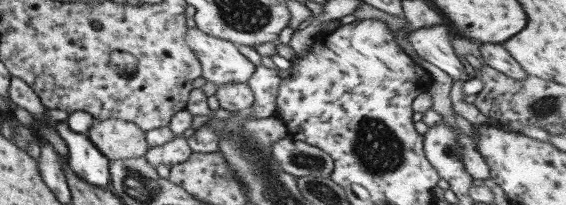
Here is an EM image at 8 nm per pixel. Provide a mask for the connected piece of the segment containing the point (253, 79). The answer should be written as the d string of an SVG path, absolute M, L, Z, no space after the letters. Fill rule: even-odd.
M261 64L254 67L246 84L253 93L249 114L254 118L275 116L277 87L281 77L279 70L269 69Z

